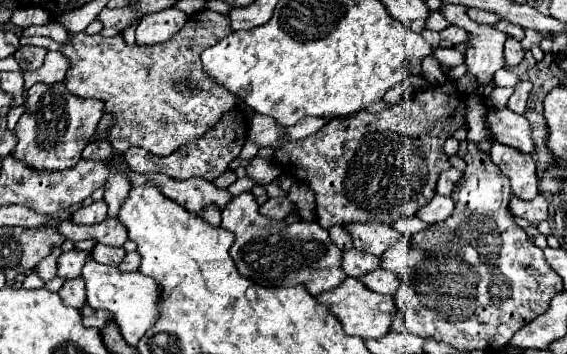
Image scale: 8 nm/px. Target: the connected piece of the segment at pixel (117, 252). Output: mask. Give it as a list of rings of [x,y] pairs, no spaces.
[[[99,243],[99,245],[93,249],[93,257],[95,257],[99,263],[117,267],[117,265],[125,259],[125,249],[123,249],[123,247],[107,247],[107,245],[101,245],[101,243]]]

